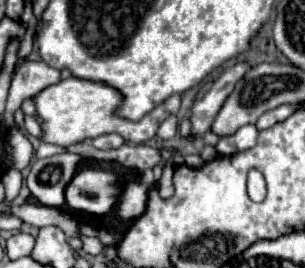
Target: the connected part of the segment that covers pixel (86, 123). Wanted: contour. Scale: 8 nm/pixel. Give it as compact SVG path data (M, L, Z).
M75 78L61 80L61 82L41 90L33 98L35 110L41 118L39 140L47 142L47 144L57 144L57 146L69 146L69 144L75 144L81 140L89 140L89 138L97 138L101 134L113 134L115 132L115 134L123 136L125 142L143 144L157 134L159 124L167 116L177 114L179 102L181 102L181 96L173 96L173 98L165 100L159 108L151 110L143 120L131 122L131 120L123 120L123 118L115 116L117 96L119 96L119 92L111 92L111 88L107 88L105 84L91 84L89 80L75 80Z

